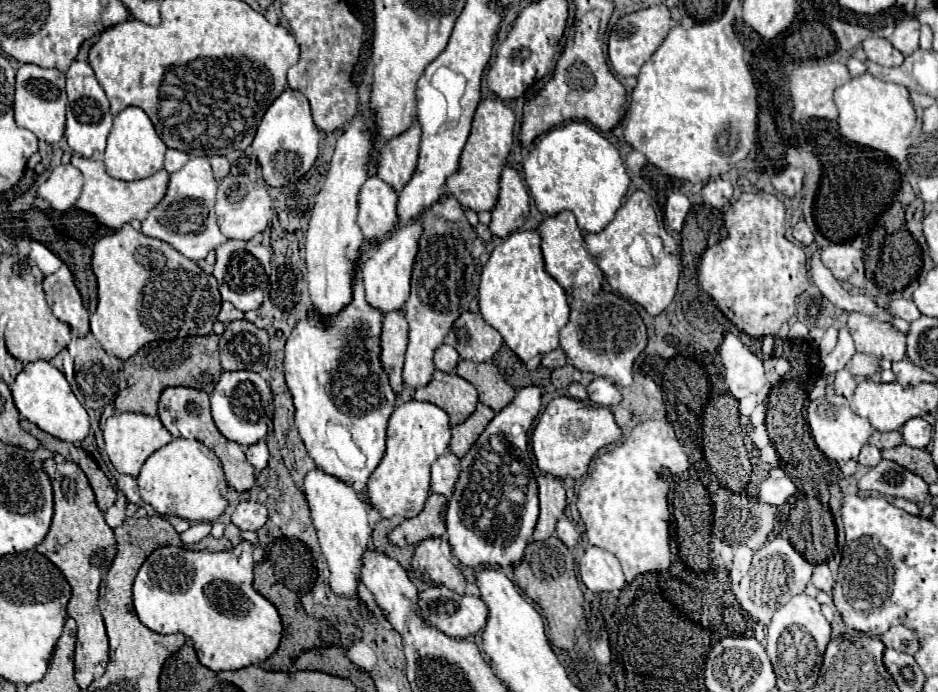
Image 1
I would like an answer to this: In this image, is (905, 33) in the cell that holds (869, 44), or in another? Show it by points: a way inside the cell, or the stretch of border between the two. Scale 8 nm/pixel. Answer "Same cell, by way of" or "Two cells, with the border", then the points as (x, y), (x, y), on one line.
Two cells, with the border (887, 38), (892, 43), (892, 46), (894, 46), (896, 50), (899, 50), (905, 57)

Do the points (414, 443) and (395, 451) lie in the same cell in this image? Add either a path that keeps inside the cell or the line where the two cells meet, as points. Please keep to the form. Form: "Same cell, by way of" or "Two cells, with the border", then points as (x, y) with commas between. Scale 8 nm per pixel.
Same cell, by way of (407, 454)

